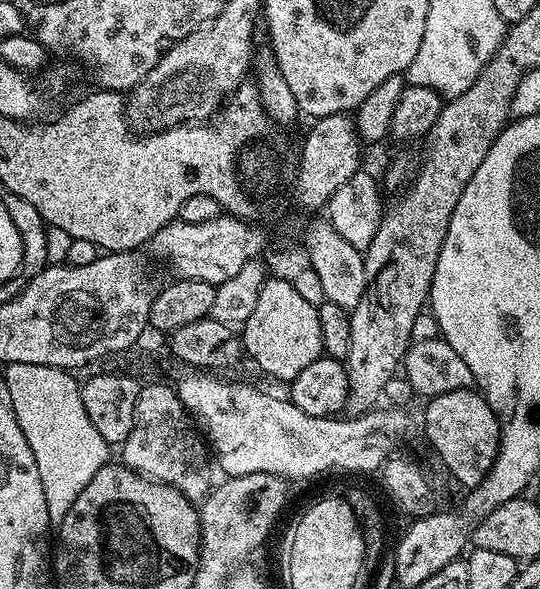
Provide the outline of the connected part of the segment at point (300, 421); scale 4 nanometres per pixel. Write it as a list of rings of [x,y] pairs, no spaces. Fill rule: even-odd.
[[[186,371],[176,381],[178,398],[193,424],[212,450],[213,460],[223,469],[226,477],[239,477],[253,473],[276,475],[291,482],[302,481],[305,477],[318,477],[333,469],[343,469],[346,473],[370,473],[381,470],[387,457],[410,433],[410,417],[398,409],[382,410],[375,407],[368,413],[357,415],[335,415],[332,417],[313,417],[304,415],[285,396],[273,397],[254,385],[240,385],[236,381],[221,381],[221,376],[210,371]]]

